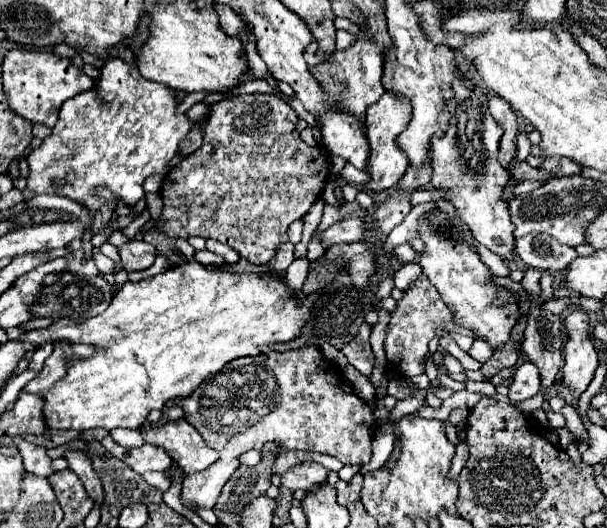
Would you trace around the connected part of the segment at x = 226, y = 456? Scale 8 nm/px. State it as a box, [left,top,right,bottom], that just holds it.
[164,347,378,511]

